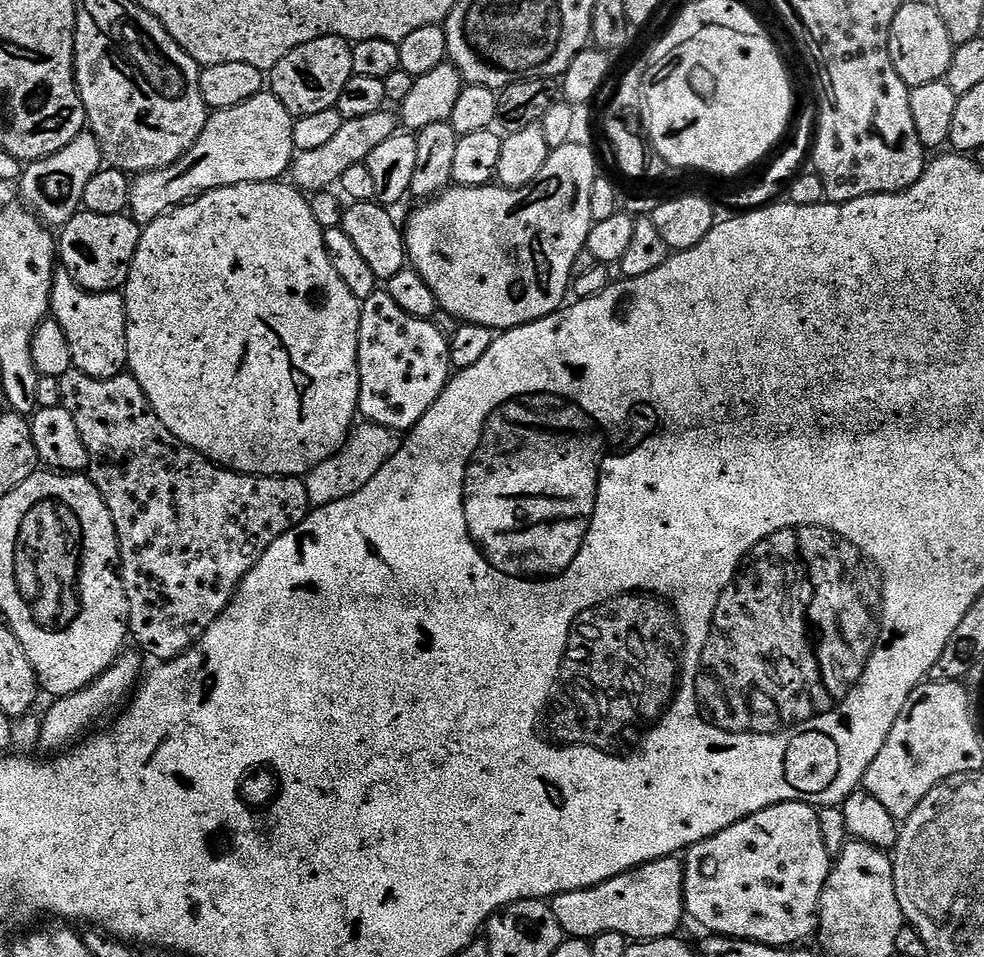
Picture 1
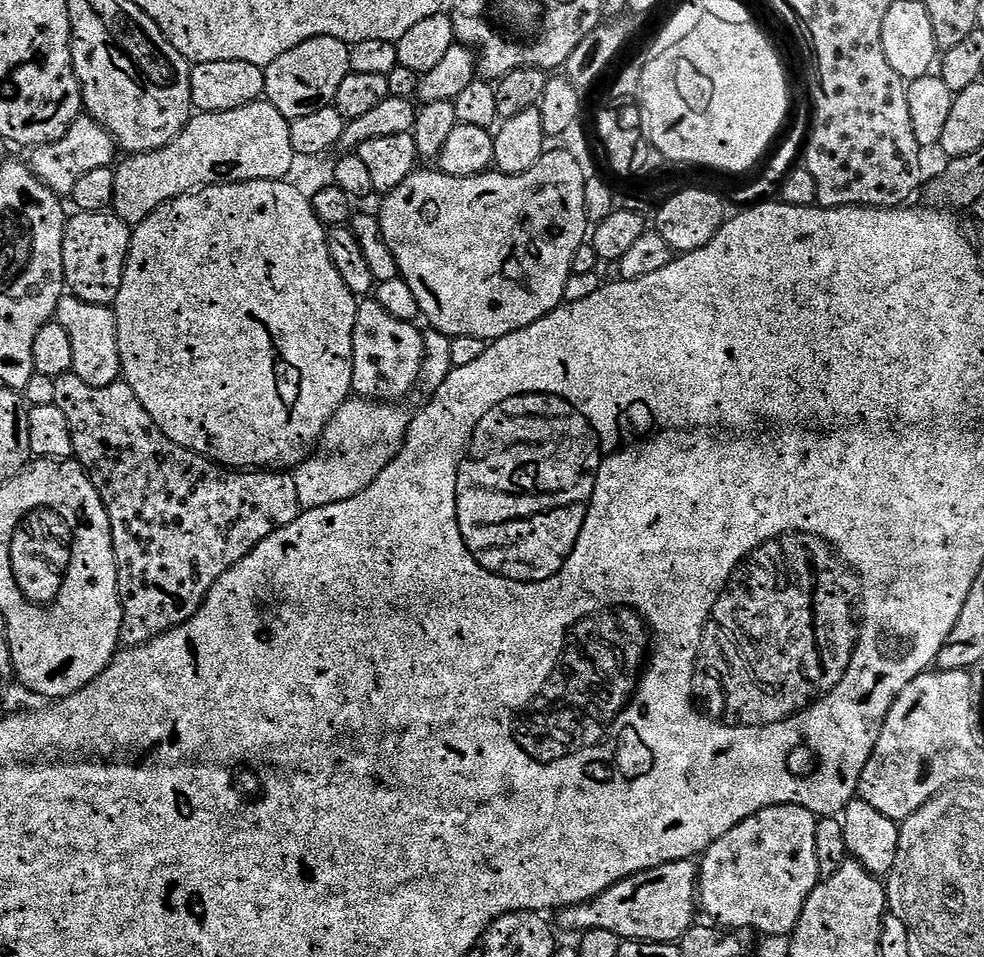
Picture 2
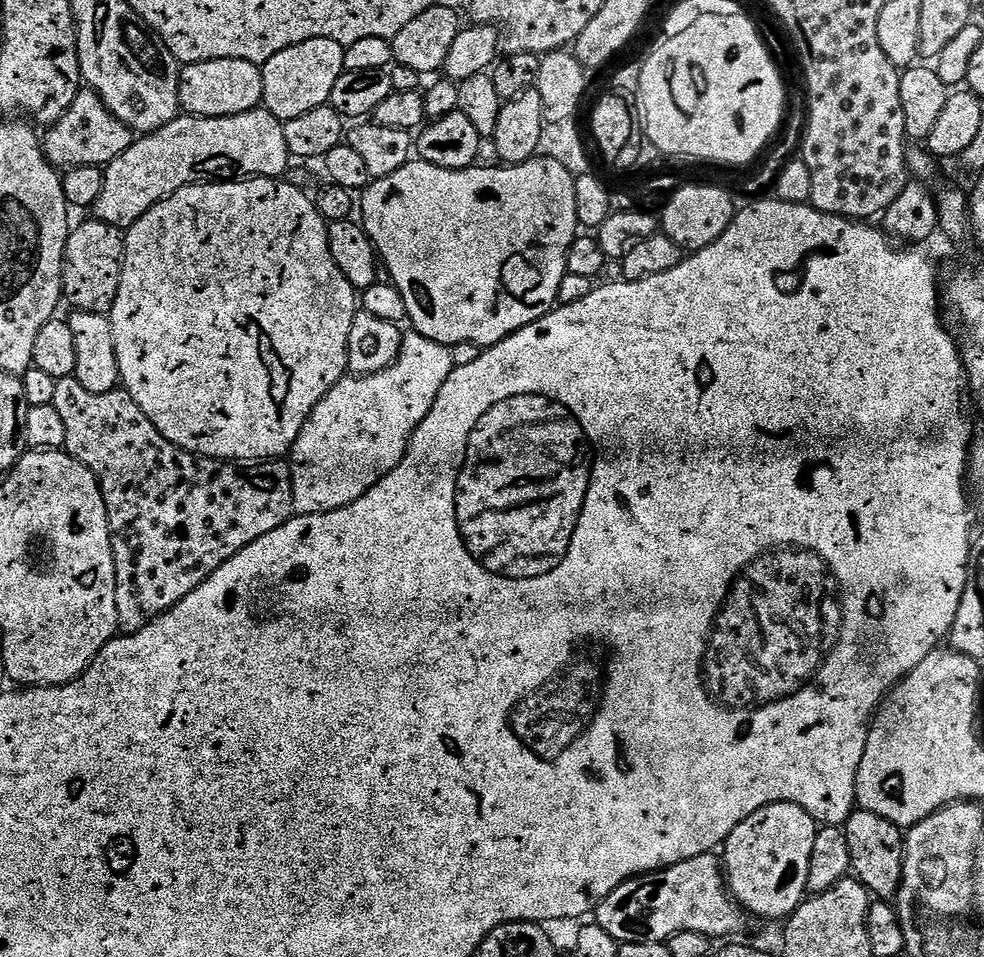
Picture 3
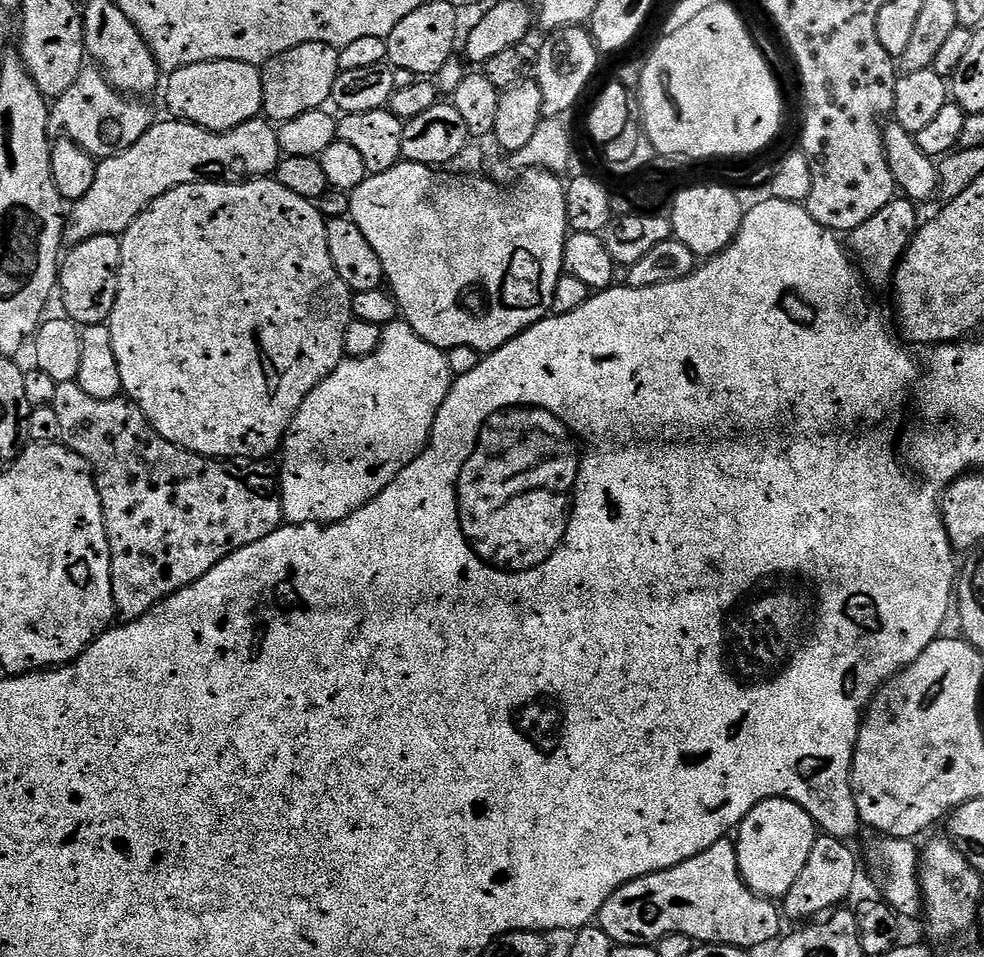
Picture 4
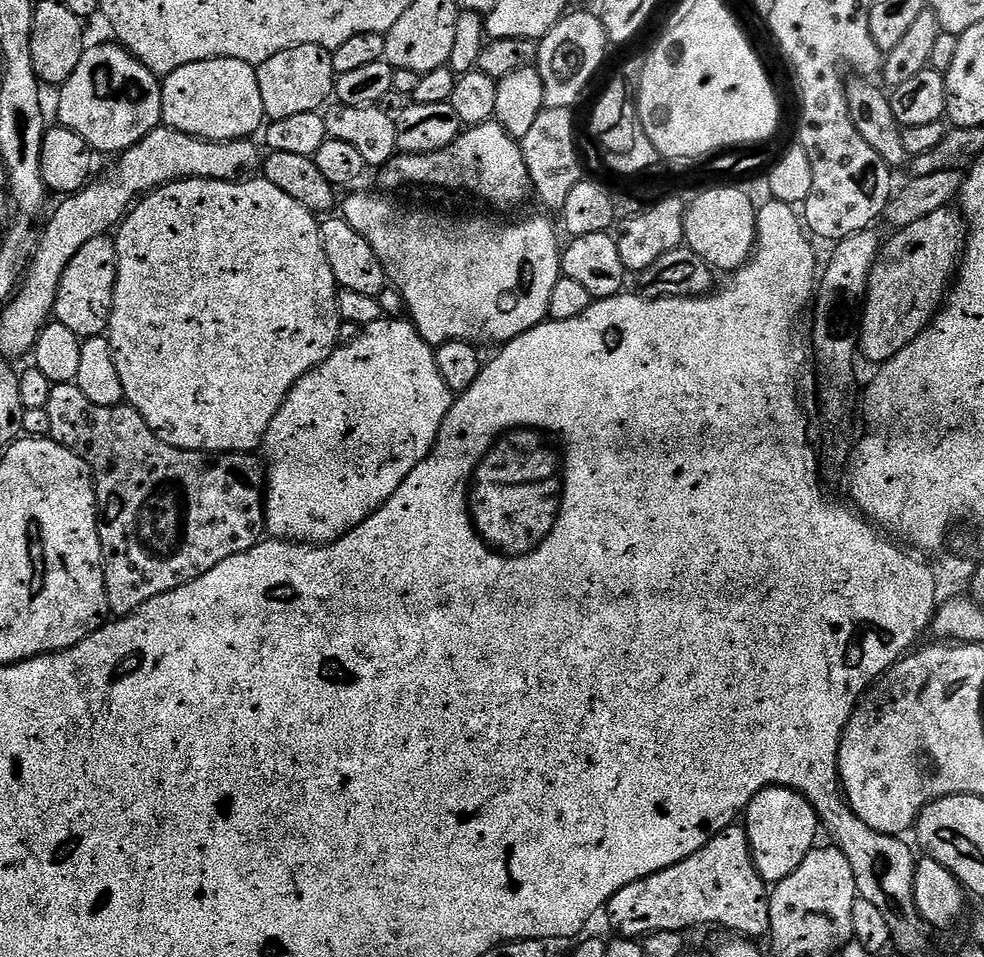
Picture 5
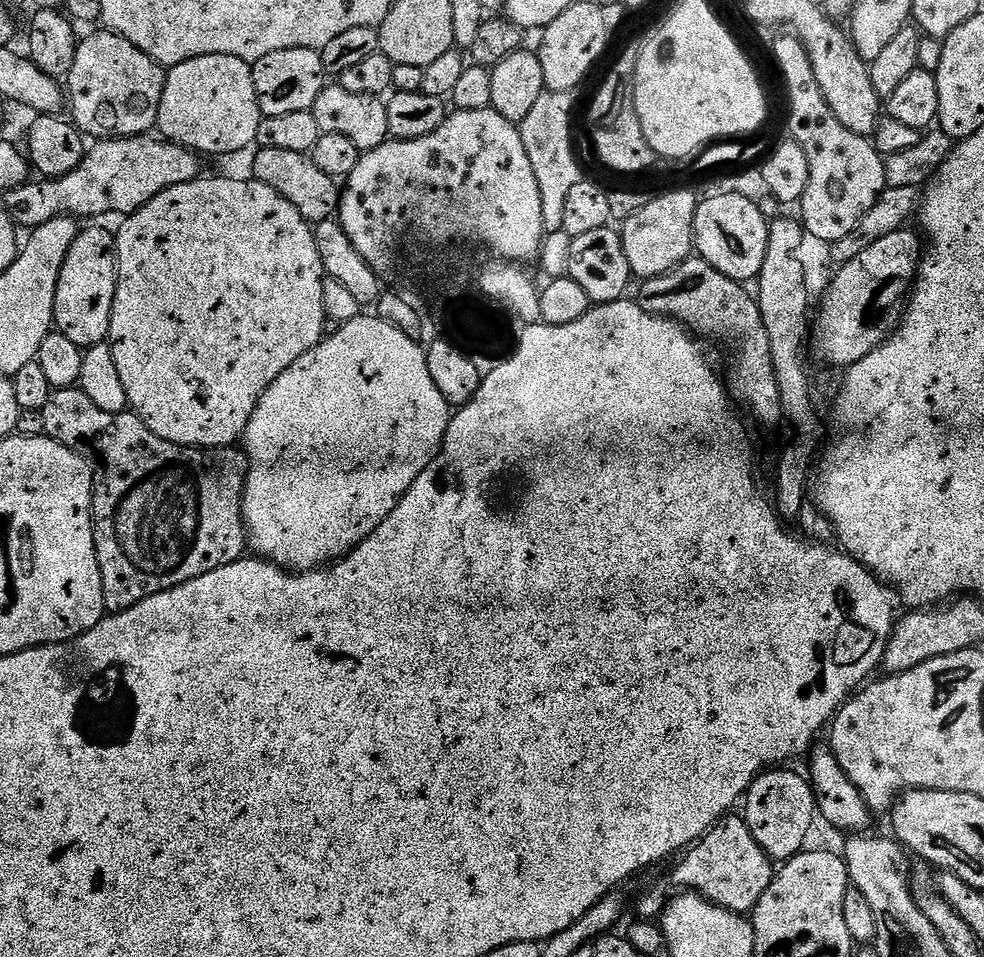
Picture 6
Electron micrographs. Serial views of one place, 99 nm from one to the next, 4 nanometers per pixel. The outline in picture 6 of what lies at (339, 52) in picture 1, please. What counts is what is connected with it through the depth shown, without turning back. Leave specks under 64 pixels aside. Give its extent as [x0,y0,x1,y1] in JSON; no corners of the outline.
[252,48,326,116]

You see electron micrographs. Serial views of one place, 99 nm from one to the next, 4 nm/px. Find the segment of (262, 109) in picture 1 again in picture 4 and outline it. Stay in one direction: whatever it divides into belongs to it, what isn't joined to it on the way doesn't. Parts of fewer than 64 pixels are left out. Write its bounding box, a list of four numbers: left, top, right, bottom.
[64,118,282,244]

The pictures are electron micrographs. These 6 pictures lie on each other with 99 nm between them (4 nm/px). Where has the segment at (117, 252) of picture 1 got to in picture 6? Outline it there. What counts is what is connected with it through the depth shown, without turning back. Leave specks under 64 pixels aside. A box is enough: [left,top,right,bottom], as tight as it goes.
[54,227,116,350]

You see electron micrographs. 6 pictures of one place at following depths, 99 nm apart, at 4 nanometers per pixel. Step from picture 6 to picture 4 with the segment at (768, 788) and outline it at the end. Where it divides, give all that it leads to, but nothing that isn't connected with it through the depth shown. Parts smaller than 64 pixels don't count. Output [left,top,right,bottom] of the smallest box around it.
[734,798,818,901]

